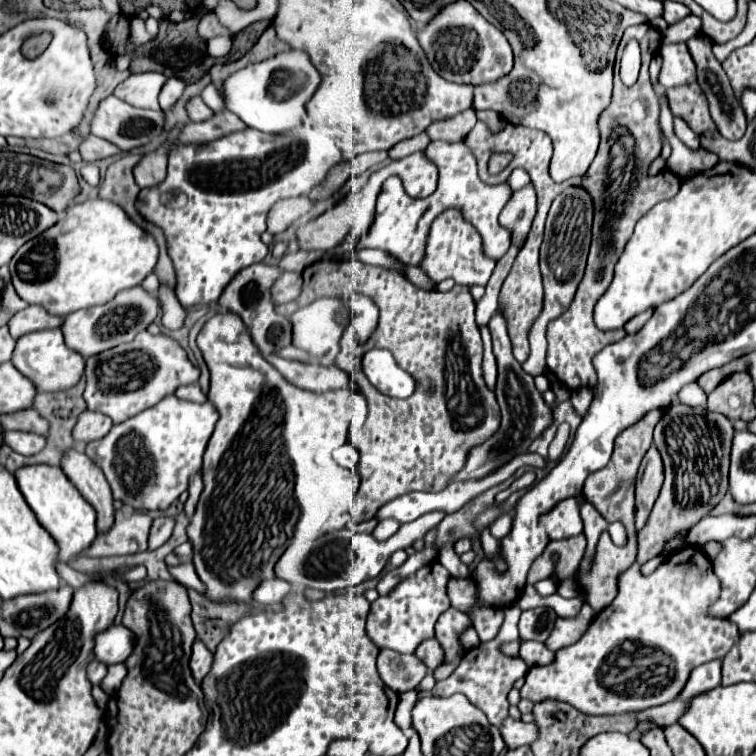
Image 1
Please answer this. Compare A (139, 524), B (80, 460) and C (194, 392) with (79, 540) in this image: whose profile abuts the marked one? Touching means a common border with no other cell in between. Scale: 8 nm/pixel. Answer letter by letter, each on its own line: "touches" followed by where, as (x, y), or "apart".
A: touches (90, 546)
B: touches (83, 496)
C: apart

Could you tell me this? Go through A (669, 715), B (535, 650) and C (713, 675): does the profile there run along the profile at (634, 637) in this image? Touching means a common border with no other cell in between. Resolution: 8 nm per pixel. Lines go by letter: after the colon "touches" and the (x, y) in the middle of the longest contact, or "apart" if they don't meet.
A: touches (658, 704)
B: touches (544, 664)
C: touches (692, 671)

